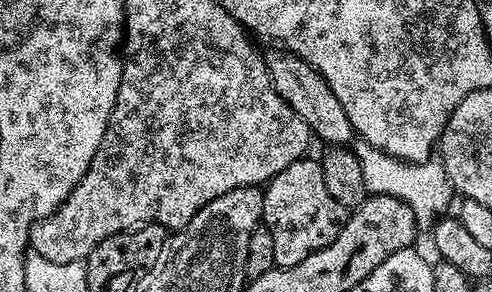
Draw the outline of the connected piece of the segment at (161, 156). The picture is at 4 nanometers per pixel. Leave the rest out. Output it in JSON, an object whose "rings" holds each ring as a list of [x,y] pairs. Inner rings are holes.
{"rings":[[[238,40],[232,42],[234,44],[234,56],[232,62],[234,66],[226,68],[226,78],[216,78],[218,82],[214,82],[214,100],[210,100],[210,104],[194,104],[194,100],[176,100],[176,110],[182,110],[186,116],[174,116],[174,102],[170,102],[170,108],[164,108],[164,96],[154,104],[154,102],[144,102],[144,110],[124,110],[124,112],[112,112],[106,126],[106,134],[102,138],[102,142],[98,146],[98,150],[94,154],[94,158],[88,167],[88,173],[84,176],[82,187],[74,189],[70,195],[64,199],[64,203],[57,208],[53,216],[47,216],[45,220],[41,220],[39,224],[35,224],[32,228],[30,237],[31,251],[37,252],[44,258],[48,258],[52,262],[58,263],[74,263],[76,261],[87,261],[88,255],[96,249],[96,246],[103,242],[106,238],[110,238],[119,232],[127,232],[142,224],[161,224],[166,229],[180,230],[187,229],[188,223],[194,218],[194,214],[198,214],[198,210],[202,210],[202,206],[206,206],[210,202],[214,202],[214,198],[218,198],[222,194],[226,194],[230,190],[238,190],[239,188],[251,188],[253,186],[263,185],[265,182],[277,176],[282,170],[286,170],[286,166],[290,166],[290,162],[295,160],[303,160],[309,155],[308,143],[313,143],[314,137],[308,131],[306,122],[302,122],[302,118],[298,118],[298,114],[294,114],[294,110],[290,110],[290,106],[278,94],[278,90],[274,90],[272,79],[268,73],[268,65],[265,57],[250,56],[246,42]],[[176,120],[182,120],[186,124],[186,128],[180,128],[176,124]]]}

